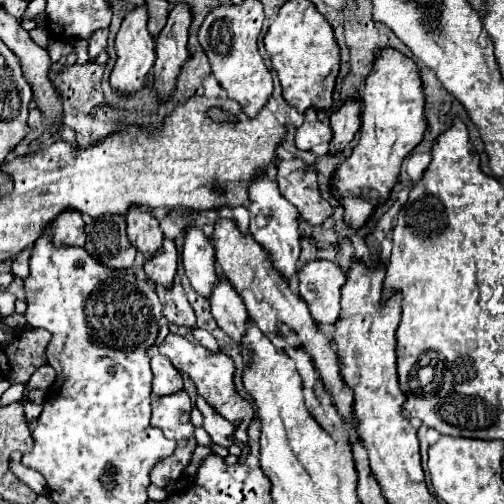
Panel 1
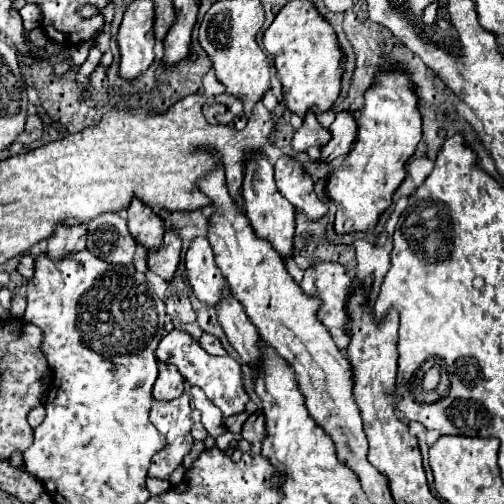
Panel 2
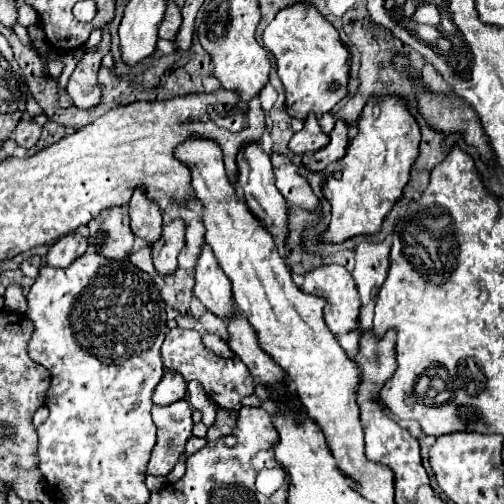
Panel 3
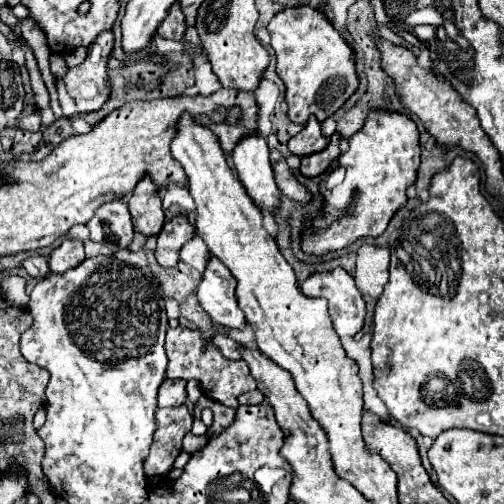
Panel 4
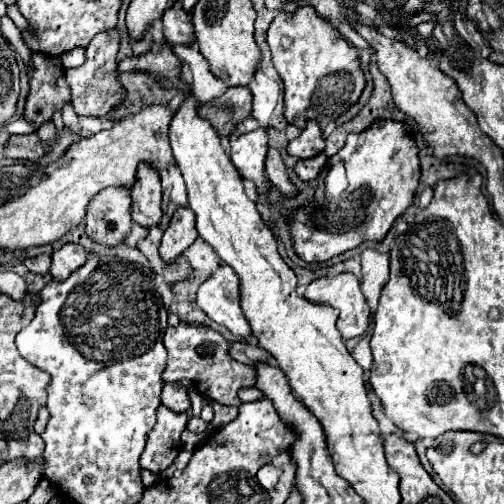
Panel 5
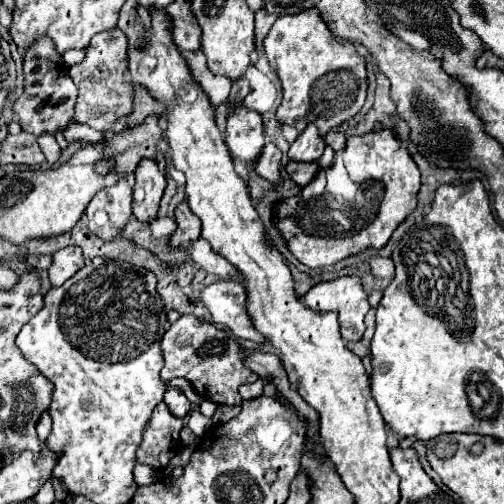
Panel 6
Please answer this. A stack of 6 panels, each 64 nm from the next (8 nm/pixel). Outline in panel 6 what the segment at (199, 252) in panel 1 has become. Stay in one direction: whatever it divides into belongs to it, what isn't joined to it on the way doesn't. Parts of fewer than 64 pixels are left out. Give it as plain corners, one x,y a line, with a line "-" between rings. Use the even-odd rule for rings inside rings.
232,276
208,284
202,290
200,302
208,308
216,324
228,328
238,338
264,344
264,338
260,336
260,332
256,332
256,328
248,320
248,314
244,312
244,298
246,296
242,282
236,276

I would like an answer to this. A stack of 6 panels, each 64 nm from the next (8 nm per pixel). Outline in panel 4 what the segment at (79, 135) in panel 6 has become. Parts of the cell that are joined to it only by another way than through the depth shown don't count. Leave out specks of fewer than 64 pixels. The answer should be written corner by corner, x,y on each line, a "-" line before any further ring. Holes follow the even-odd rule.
60,78
60,80
56,80
56,88
58,88
60,106
62,106
62,112
64,112
64,116
66,116
66,118
74,116
78,110
76,110
76,106
74,106
74,100
68,96
68,92
66,92
66,86
64,86
64,80
62,80
62,78

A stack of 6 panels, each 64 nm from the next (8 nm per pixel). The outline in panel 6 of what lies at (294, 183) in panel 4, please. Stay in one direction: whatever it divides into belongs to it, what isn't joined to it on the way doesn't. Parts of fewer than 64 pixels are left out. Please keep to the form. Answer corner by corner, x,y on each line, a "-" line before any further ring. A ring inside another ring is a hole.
268,142
264,146
264,152
260,154
260,160
256,162
256,172
266,178
268,182
272,184
282,184
282,178
280,178
280,158
282,158
282,152
272,144

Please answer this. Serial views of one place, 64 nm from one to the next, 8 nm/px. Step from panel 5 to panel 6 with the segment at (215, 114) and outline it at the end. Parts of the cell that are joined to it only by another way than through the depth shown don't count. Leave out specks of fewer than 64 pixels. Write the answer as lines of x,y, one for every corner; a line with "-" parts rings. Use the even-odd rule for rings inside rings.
240,78
240,80
232,82
230,96
228,96
228,100
224,102
226,110
230,112
230,108
234,110
234,108
238,108
238,106
244,106
244,98
246,98
248,92
250,92
250,88
248,88
248,80
246,80
246,78

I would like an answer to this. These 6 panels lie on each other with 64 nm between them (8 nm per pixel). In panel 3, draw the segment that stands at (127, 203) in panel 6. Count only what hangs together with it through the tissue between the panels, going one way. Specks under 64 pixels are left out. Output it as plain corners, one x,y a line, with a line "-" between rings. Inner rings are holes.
124,206
100,212
94,220
88,222
88,228
88,244
96,254
110,260
126,260
130,256
134,234
130,230
128,210

